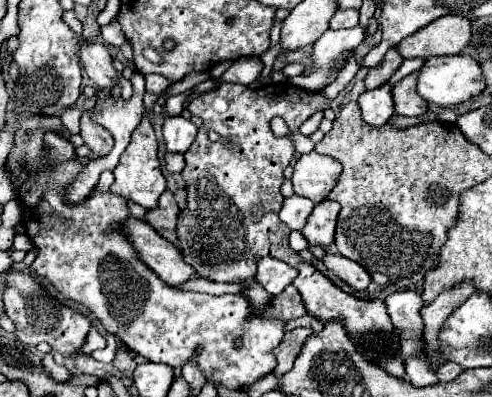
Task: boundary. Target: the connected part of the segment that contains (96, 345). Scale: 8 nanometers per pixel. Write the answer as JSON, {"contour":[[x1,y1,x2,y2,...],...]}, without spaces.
{"contour":[[92,327,90,329,90,335,88,335,88,339,90,339,90,343,86,345,86,347,82,347,82,353,84,355,90,355,92,351,96,351,96,349,102,349,104,345,106,345,106,339]]}

